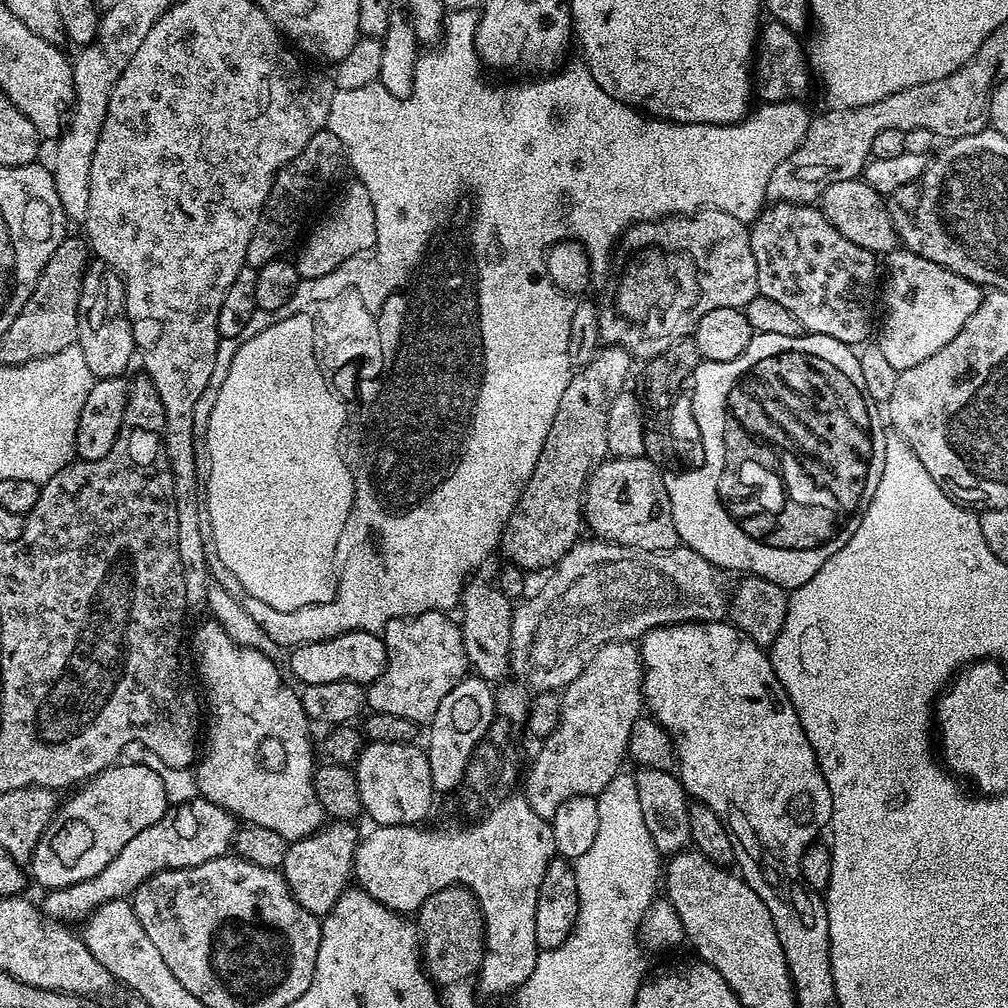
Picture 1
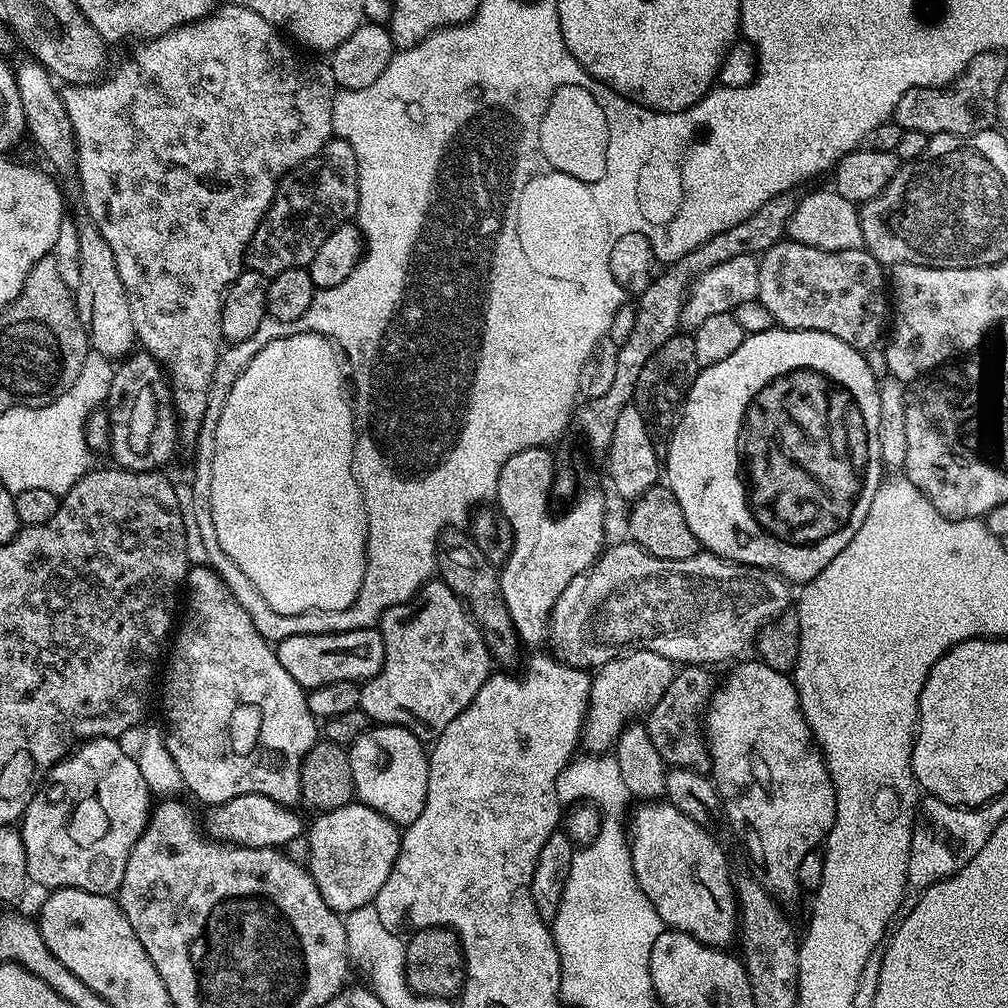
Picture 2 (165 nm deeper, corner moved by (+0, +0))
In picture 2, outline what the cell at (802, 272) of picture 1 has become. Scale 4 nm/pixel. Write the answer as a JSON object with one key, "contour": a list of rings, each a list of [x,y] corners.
{"contour":[[[785,238],[766,249],[758,263],[758,299],[779,327],[825,332],[861,350],[873,347],[883,332],[885,335],[890,320],[886,268],[863,247],[824,252]]]}

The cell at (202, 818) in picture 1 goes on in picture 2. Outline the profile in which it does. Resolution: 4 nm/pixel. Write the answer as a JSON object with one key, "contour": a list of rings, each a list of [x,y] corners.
{"contour":[[[247,792],[238,798],[213,803],[209,808],[212,809],[205,814],[204,820],[202,816],[203,831],[213,841],[230,844],[237,848],[274,848],[280,850],[290,842],[290,838],[301,835],[302,832],[300,816],[296,813],[296,810],[293,810],[289,805],[279,804],[270,798],[266,798],[263,792]]]}

